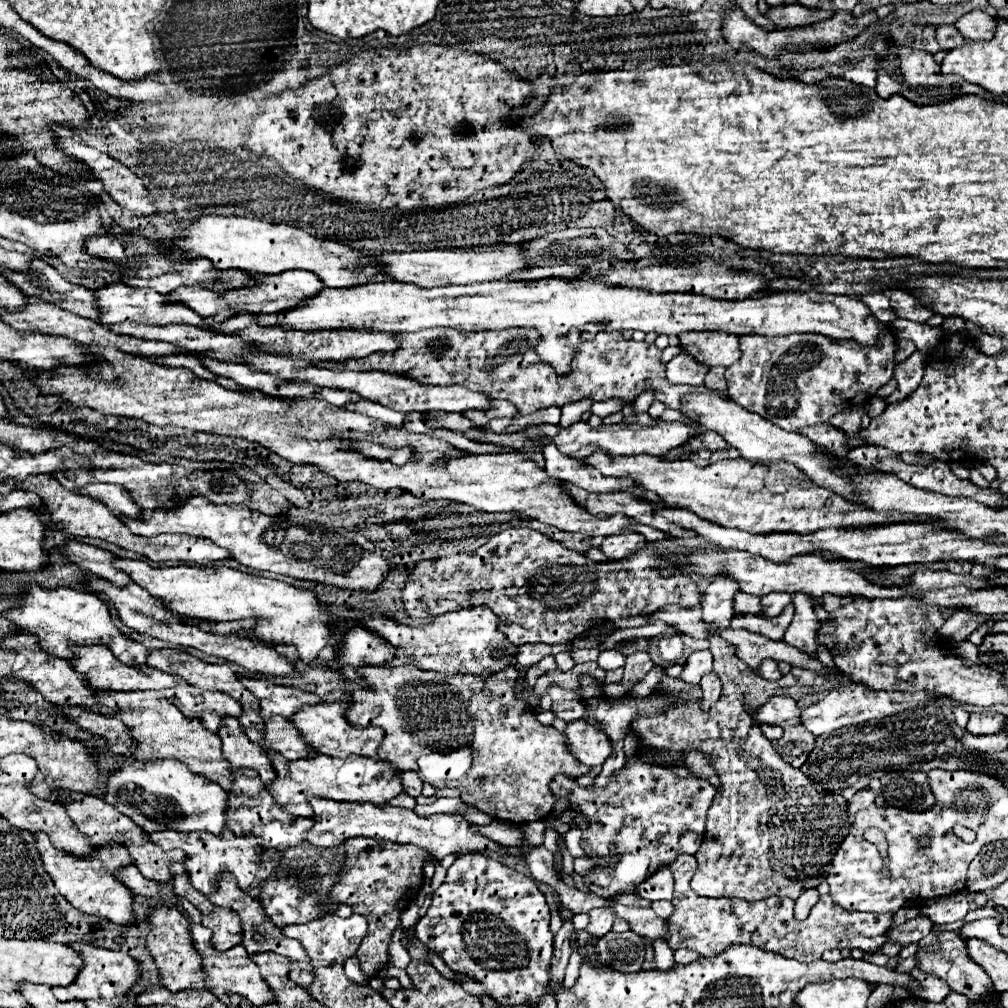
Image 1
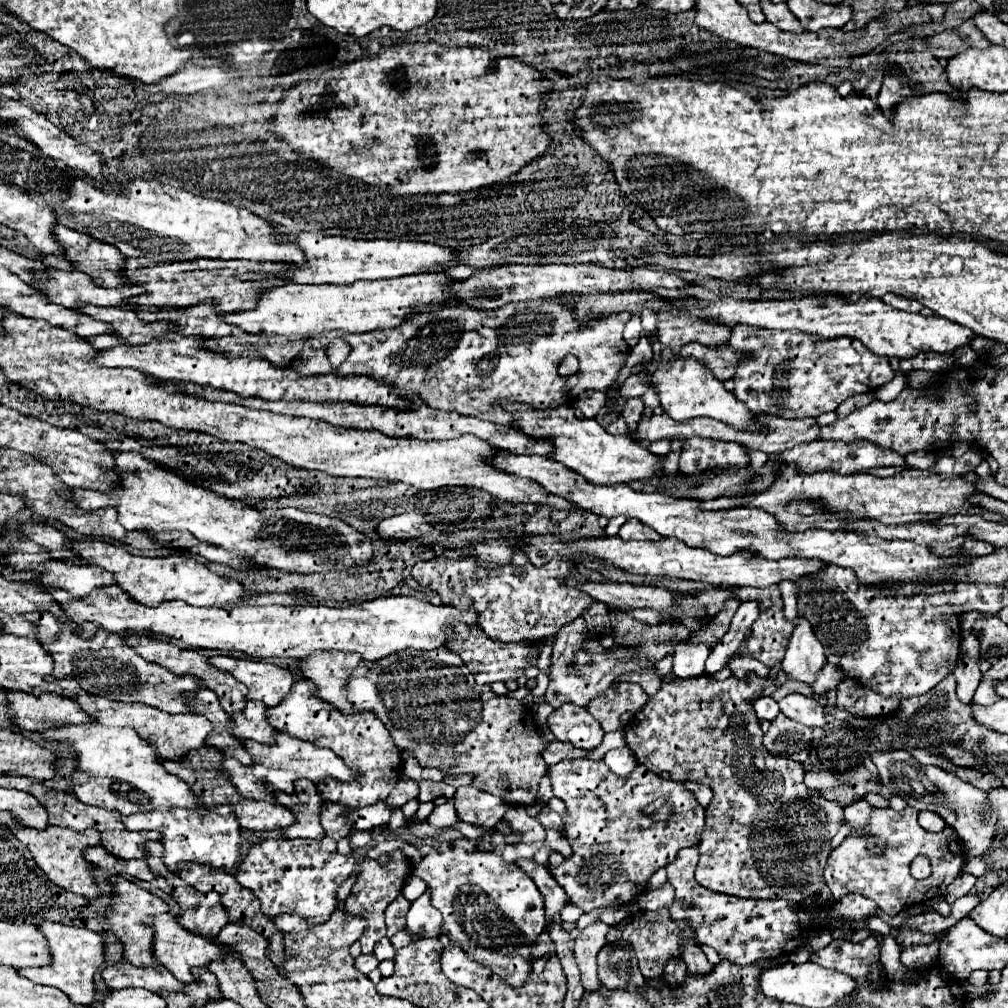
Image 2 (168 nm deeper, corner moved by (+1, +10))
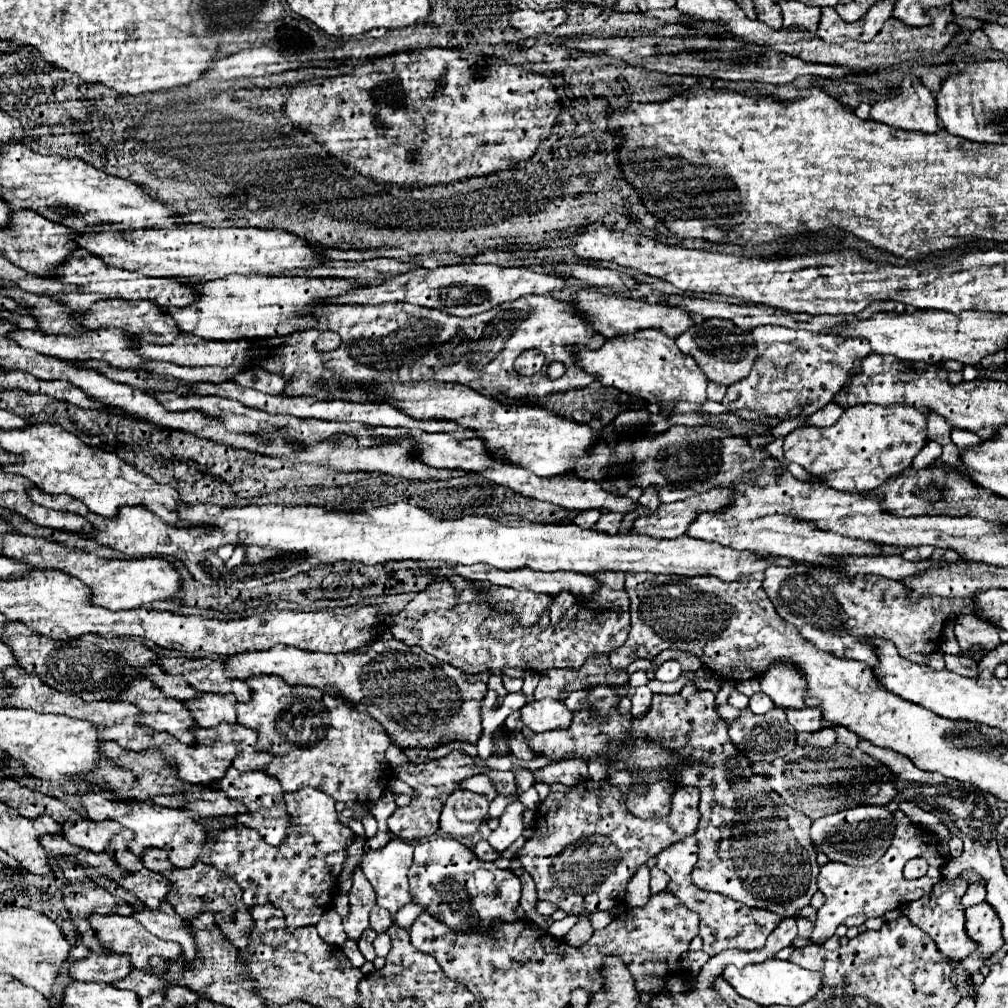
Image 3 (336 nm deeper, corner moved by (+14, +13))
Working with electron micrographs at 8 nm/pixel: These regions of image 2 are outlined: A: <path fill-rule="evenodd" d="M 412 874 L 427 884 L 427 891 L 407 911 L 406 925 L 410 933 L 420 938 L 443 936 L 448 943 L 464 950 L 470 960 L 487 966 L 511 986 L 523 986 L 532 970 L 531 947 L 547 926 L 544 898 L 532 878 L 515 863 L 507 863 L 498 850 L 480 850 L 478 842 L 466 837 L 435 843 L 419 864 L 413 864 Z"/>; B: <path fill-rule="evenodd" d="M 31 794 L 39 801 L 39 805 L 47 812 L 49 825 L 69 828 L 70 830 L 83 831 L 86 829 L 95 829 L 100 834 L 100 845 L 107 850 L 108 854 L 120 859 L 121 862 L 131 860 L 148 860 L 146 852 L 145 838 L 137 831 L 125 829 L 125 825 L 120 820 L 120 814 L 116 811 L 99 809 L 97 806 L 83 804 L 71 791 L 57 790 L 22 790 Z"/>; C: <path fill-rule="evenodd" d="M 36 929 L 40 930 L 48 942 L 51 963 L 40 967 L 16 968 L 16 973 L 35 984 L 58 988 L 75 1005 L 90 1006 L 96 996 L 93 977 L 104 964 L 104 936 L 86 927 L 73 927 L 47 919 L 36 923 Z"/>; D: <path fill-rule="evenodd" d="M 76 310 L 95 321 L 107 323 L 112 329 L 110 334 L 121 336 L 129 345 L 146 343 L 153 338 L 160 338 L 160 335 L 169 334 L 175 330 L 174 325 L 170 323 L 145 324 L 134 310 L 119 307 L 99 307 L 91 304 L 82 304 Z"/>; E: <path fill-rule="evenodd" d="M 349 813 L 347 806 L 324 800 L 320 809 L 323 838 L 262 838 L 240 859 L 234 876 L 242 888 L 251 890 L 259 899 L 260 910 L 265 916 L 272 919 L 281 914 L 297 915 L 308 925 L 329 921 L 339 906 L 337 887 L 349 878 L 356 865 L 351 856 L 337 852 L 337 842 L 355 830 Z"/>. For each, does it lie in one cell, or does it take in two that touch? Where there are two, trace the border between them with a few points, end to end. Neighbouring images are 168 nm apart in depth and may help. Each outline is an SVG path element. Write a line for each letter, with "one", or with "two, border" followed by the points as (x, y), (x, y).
A: two, border (427, 890), (430, 903), (441, 915), (441, 933), (443, 935)
B: one
C: one
D: one
E: one

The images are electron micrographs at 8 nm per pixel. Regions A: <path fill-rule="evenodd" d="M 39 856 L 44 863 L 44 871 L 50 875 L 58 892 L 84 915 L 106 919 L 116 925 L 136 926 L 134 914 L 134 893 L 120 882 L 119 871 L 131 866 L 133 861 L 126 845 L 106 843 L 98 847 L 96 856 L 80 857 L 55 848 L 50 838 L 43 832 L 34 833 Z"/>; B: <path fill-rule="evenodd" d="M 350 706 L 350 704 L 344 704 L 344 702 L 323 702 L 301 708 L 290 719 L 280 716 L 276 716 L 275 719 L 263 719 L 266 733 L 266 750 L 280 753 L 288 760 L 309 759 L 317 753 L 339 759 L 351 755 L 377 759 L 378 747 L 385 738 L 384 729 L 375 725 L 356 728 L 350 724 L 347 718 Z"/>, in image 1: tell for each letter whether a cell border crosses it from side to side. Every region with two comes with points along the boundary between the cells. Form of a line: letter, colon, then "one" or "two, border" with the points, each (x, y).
A: one
B: two, border (290, 719), (303, 736), (317, 752)

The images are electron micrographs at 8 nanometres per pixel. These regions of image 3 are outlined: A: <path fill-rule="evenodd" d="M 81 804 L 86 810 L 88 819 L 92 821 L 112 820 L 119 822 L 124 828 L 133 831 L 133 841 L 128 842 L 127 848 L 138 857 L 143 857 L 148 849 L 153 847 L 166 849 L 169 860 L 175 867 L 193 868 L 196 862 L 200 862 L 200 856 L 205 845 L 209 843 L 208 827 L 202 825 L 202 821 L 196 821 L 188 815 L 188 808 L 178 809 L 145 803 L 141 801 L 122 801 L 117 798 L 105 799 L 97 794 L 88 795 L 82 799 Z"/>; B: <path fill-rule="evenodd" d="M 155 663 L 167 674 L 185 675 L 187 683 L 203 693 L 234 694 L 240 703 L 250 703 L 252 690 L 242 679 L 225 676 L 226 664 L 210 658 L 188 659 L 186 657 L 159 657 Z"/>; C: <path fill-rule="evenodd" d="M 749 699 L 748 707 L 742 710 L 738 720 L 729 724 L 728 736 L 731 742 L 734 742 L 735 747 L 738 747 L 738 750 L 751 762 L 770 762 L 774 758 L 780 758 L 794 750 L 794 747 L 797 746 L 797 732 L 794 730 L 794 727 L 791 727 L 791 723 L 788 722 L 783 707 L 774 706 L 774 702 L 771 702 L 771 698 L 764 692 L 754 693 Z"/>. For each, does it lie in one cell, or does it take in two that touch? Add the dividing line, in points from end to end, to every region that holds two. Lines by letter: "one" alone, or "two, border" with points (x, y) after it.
A: one
B: one
C: two, border (775, 706), (762, 713), (753, 712), (747, 708)

